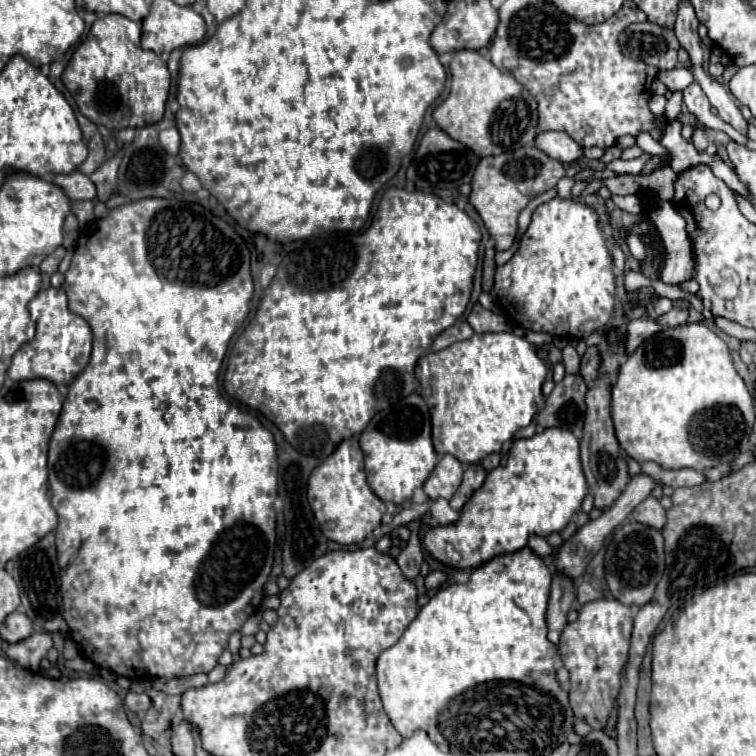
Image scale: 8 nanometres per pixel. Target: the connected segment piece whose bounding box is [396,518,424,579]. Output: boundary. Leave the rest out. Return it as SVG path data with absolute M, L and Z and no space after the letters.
M422 518L415 520L407 525L411 535L410 541L407 541L406 546L402 549L400 557L396 559L402 573L408 579L414 579L420 573L420 565L422 565L422 543L418 537L419 527L423 524Z

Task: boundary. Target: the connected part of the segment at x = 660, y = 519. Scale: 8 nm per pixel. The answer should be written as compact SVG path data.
M652 495L648 499L644 499L632 513L632 517L638 521L638 523L644 523L648 527L656 527L658 531L664 527L666 523L666 511L664 507L660 505L658 499L654 499Z

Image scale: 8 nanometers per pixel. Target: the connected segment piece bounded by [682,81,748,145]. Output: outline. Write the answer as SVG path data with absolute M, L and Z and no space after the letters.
M696 81L690 83L682 93L684 93L684 103L686 103L688 111L694 113L704 127L708 127L708 129L720 129L720 131L728 133L737 143L742 143L743 145L747 143L748 137L740 135L734 127L728 127L728 123L724 123L720 117L712 115L712 111L710 111L712 107L708 103L708 97L704 95L702 87Z

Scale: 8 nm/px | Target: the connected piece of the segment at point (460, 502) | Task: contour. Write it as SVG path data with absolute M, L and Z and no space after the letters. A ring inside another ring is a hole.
M476 463L476 465L470 465L466 471L464 471L464 479L456 491L456 495L450 499L450 507L454 511L462 511L464 503L474 495L474 491L478 491L482 487L486 479L486 471Z

